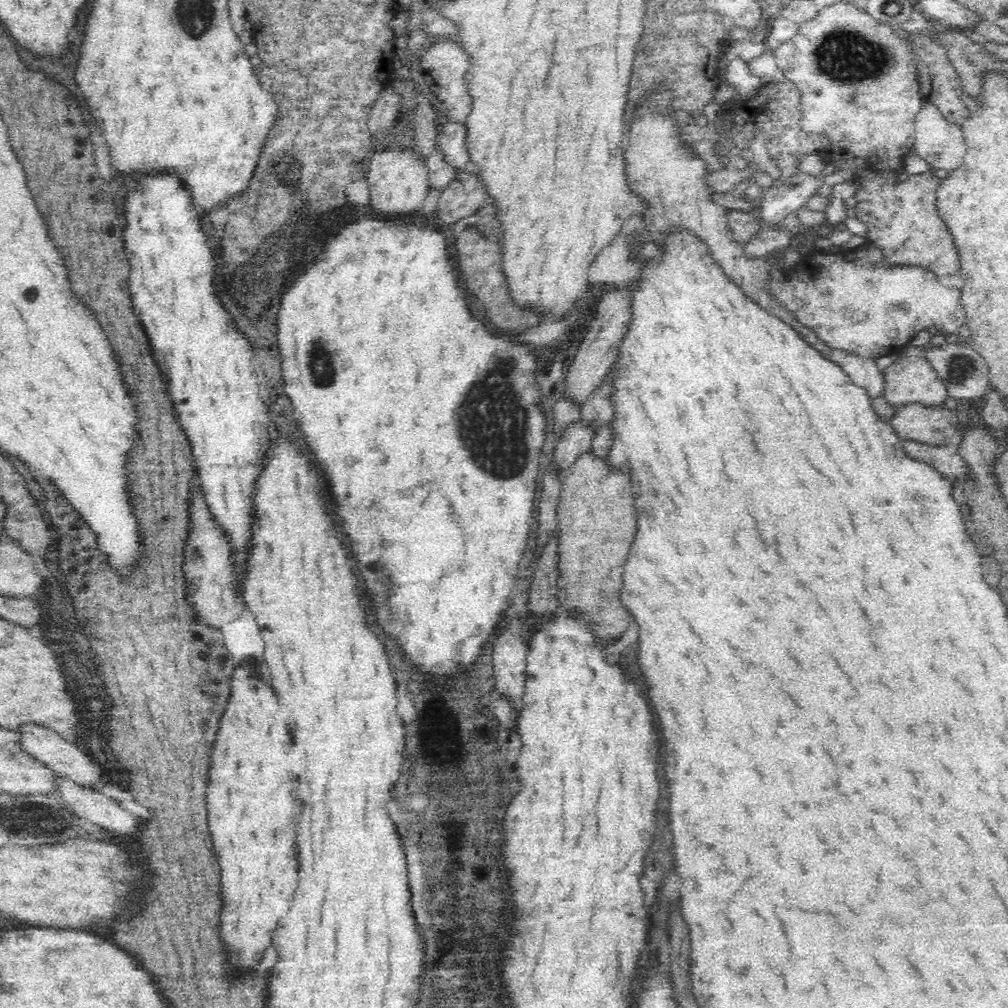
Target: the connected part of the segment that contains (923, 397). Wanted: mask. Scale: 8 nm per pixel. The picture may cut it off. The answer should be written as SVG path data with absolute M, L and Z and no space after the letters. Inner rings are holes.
M923 355L897 357L883 372L886 389L882 395L891 405L901 406L913 402L939 405L948 396L945 383Z

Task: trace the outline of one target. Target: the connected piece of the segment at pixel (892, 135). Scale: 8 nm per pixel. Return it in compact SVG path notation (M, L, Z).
M836 2L836 4L832 4L832 6L826 6L822 12L818 12L818 16L816 16L814 20L802 22L802 24L800 24L800 30L798 30L788 42L782 43L779 48L773 52L778 68L786 74L786 78L792 80L799 88L802 109L800 126L802 129L810 133L825 135L827 139L829 139L829 146L840 148L838 154L826 154L824 160L834 158L834 162L829 171L850 170L852 172L853 181L858 184L858 190L854 195L857 200L857 204L854 206L856 209L856 216L868 226L867 235L869 242L877 245L883 251L886 260L894 260L898 265L918 266L936 274L936 277L938 278L959 273L961 268L960 258L958 257L958 251L956 251L954 241L952 241L952 237L950 237L950 233L947 231L946 225L941 221L939 214L934 212L934 200L936 200L936 196L932 196L930 202L926 200L926 232L920 230L920 232L918 232L918 240L916 240L916 232L902 232L902 226L896 224L896 212L894 212L894 204L896 204L896 194L894 194L894 170L900 171L902 157L908 151L912 150L912 142L915 138L915 120L924 101L919 93L914 54L912 54L912 48L911 46L908 46L908 42L900 38L894 28L887 24L879 23L872 15L864 12L864 10L854 8L854 6L848 4L848 2Z

